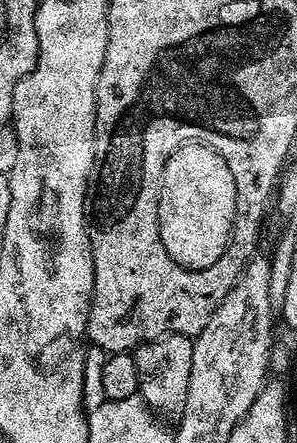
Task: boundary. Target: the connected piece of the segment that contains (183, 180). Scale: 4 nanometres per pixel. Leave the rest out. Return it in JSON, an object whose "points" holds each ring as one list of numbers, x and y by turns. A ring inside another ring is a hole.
{"points":[[201,142,181,145,168,158,157,197,157,223,167,254,181,267,202,270,229,246,237,214,235,180,227,162]]}

